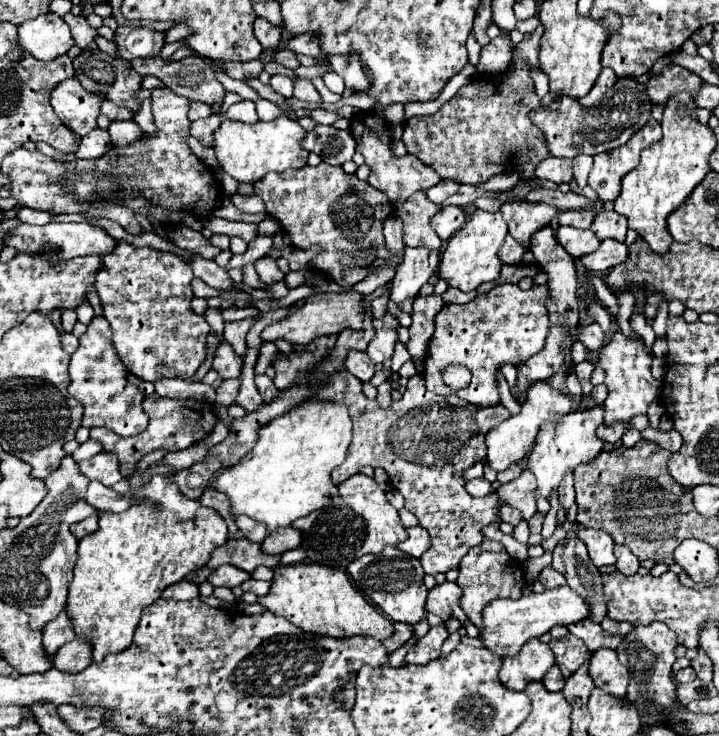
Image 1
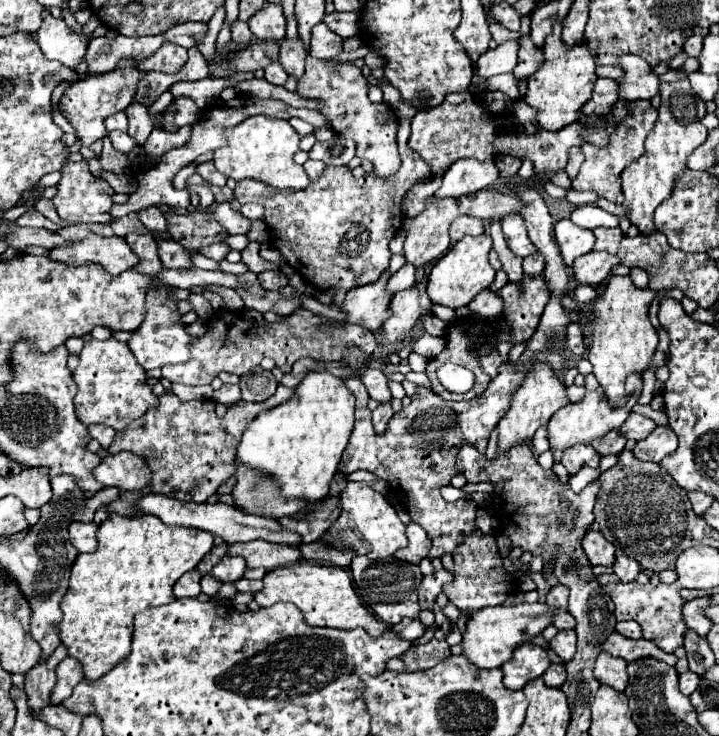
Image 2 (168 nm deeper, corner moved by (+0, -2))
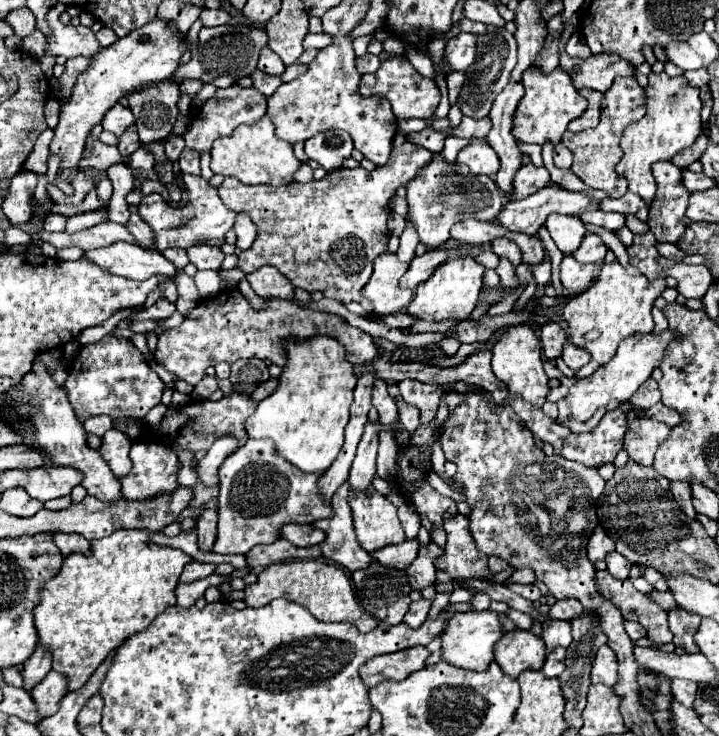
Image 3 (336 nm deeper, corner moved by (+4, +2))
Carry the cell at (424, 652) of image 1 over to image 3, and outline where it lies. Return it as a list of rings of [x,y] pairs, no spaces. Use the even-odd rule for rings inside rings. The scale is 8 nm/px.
[[[420,645],[374,657],[362,667],[362,679],[366,687],[374,687],[380,679],[400,681],[400,679],[406,679],[410,673],[422,669],[428,657],[430,657],[430,651]]]

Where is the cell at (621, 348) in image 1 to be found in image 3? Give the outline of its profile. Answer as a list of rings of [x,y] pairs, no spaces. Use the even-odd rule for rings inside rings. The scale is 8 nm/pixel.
[[[620,263],[602,265],[594,285],[590,285],[584,293],[572,297],[564,307],[564,319],[570,325],[570,341],[576,347],[586,349],[598,365],[608,363],[614,351],[618,349],[620,341],[624,341],[634,333],[652,333],[654,321],[652,321],[650,309],[654,305],[654,299],[660,297],[664,289],[666,289],[664,279],[648,281],[632,265],[628,269],[622,267]],[[588,331],[598,331],[600,337],[596,341],[588,341],[584,339]]]

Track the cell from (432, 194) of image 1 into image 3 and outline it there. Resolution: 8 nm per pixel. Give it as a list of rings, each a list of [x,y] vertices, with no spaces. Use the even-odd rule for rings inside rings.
[[[472,139],[472,143],[460,151],[456,165],[466,165],[472,175],[496,175],[500,169],[498,155],[484,139]]]

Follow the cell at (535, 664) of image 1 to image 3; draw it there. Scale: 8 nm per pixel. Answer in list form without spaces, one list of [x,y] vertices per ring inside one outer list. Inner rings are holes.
[[[522,629],[508,631],[494,647],[494,661],[506,675],[514,679],[526,669],[542,669],[544,659],[546,645],[542,639]]]

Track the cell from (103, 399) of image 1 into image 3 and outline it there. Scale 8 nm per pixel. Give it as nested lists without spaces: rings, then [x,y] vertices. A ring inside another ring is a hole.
[[[106,335],[98,343],[80,347],[76,373],[68,373],[64,387],[68,391],[68,401],[72,403],[76,417],[84,423],[86,419],[96,415],[108,415],[112,419],[142,419],[152,407],[160,403],[166,385],[148,367],[144,355],[128,339]]]

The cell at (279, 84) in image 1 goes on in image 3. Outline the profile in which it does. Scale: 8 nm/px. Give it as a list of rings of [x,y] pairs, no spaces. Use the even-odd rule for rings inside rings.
[[[264,47],[264,51],[260,53],[260,61],[258,61],[258,69],[268,73],[268,75],[282,75],[284,73],[284,63],[282,59],[270,49],[270,47]]]

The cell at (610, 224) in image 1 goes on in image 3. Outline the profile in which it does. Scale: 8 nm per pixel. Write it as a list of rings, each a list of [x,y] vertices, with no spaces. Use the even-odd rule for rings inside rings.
[[[588,233],[582,239],[582,245],[574,251],[574,259],[578,259],[580,263],[602,263],[606,253],[608,253],[608,247],[604,245],[602,237],[596,233]]]

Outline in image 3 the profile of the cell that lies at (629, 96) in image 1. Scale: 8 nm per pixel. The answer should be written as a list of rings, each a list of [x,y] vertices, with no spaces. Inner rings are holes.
[[[534,163],[524,165],[516,177],[514,177],[514,193],[508,195],[510,199],[526,199],[528,195],[544,189],[552,185],[550,183],[550,173],[546,171],[546,167],[536,167]]]

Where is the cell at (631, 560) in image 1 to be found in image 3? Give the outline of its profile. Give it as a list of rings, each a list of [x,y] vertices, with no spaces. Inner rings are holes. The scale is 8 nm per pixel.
[[[612,551],[612,553],[606,557],[606,565],[608,565],[610,575],[614,575],[616,579],[628,579],[628,573],[630,573],[630,569],[632,569],[632,563],[630,563],[626,557],[618,555],[616,551]]]

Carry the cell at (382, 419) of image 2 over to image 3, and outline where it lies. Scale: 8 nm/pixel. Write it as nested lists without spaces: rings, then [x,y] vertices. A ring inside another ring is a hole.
[[[368,421],[364,427],[364,435],[358,445],[356,459],[350,469],[350,487],[352,489],[366,489],[376,475],[376,453],[378,453],[378,421]]]

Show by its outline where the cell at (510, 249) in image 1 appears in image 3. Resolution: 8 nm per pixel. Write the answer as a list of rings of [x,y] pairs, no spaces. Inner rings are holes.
[[[484,245],[476,259],[478,259],[478,263],[482,263],[486,269],[496,269],[496,267],[498,267],[498,255],[490,249],[490,245]]]

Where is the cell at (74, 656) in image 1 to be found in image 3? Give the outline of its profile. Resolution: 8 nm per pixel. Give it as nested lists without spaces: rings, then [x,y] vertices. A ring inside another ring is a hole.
[[[54,669],[30,691],[40,717],[50,717],[58,711],[62,697],[68,693],[66,675],[58,675]]]

